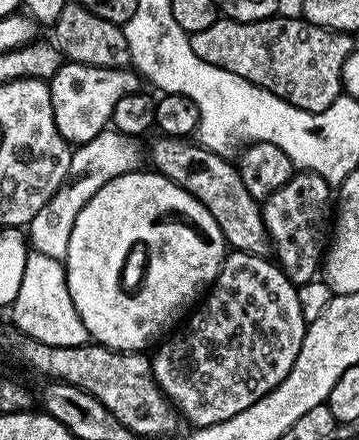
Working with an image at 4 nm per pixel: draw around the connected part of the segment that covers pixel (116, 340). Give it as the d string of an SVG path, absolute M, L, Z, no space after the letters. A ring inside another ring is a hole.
M145 172L119 175L111 179L111 183L103 183L103 187L99 187L99 191L87 199L75 218L75 227L71 227L71 243L67 243L67 255L63 262L71 299L90 338L109 349L145 351L149 344L152 346L158 338L168 334L202 300L203 294L217 277L227 252L225 236L223 231L219 231L219 223L211 219L211 211L207 211L199 199L159 172ZM140 241L149 248L145 282L138 293L124 293L121 290L121 268L133 245Z

